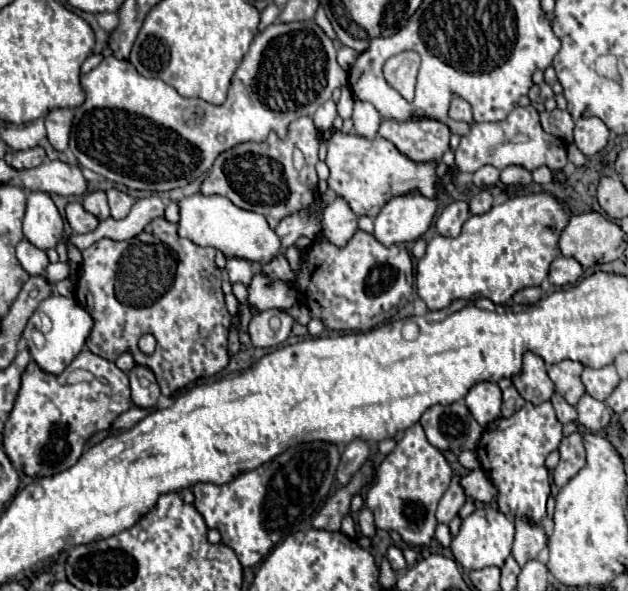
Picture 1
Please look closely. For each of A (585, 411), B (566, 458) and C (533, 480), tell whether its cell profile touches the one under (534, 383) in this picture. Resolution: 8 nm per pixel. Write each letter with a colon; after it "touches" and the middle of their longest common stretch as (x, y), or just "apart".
A: apart
B: apart
C: touches (538, 403)

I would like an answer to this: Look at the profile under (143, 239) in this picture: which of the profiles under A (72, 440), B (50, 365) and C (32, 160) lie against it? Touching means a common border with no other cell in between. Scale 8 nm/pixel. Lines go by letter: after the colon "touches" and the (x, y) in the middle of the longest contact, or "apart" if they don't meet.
A: touches (98, 354)
B: touches (89, 316)
C: apart

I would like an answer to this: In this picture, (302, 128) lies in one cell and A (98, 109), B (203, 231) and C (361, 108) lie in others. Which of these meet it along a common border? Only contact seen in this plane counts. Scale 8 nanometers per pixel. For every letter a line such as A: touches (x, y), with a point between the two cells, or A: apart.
A: touches (257, 141)
B: touches (240, 207)
C: apart

